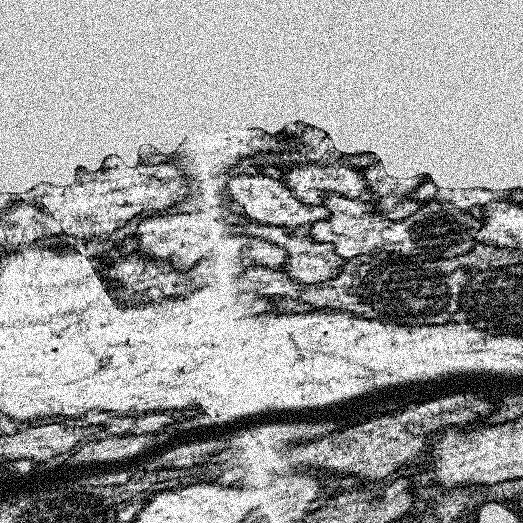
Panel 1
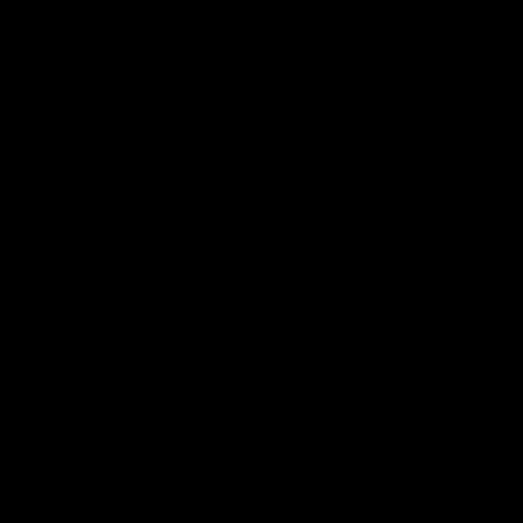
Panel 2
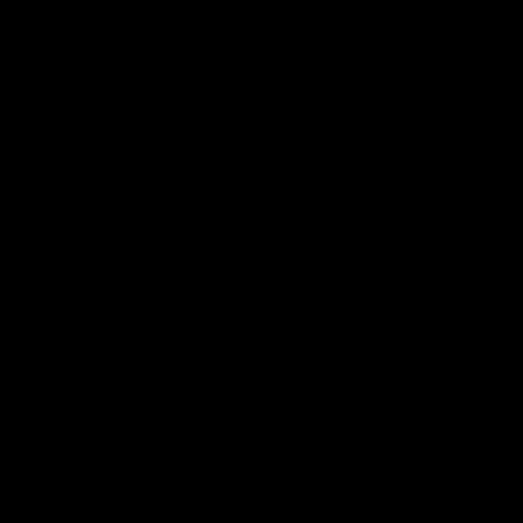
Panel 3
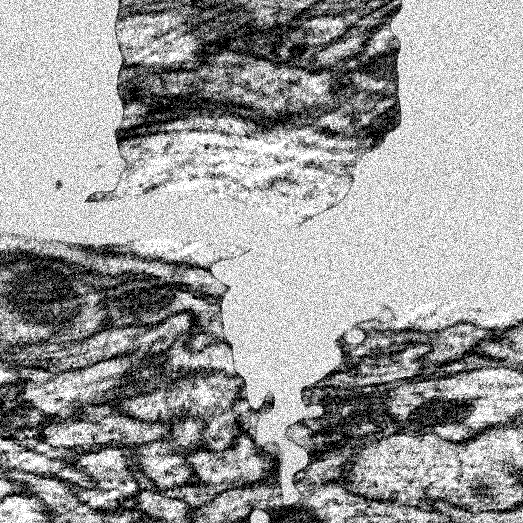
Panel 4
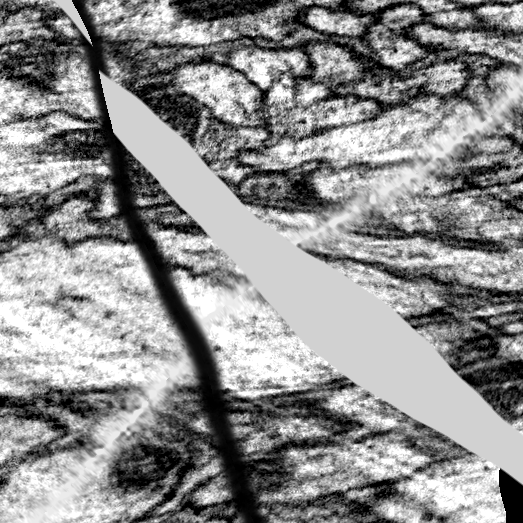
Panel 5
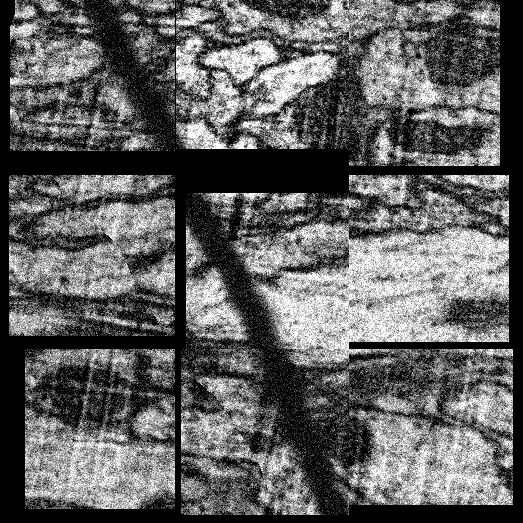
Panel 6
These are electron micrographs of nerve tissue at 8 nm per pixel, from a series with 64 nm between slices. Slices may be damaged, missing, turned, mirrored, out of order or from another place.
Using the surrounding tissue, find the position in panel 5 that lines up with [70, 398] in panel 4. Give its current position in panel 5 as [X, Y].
[451, 118]

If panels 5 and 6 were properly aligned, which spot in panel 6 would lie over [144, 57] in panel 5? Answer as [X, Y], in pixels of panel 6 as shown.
[346, 46]

